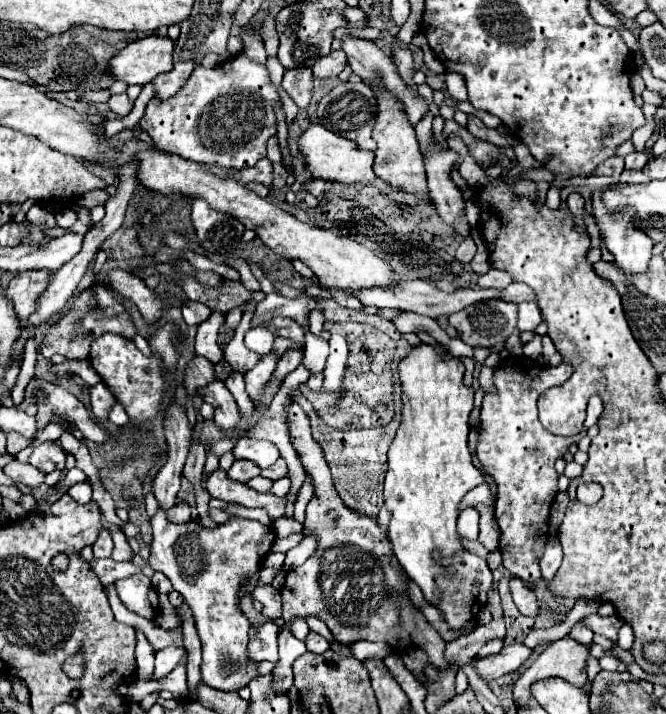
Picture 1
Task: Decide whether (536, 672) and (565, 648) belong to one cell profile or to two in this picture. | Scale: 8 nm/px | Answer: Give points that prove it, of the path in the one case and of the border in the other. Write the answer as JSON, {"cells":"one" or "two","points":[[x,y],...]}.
{"cells":"one","points":[[549,658]]}

